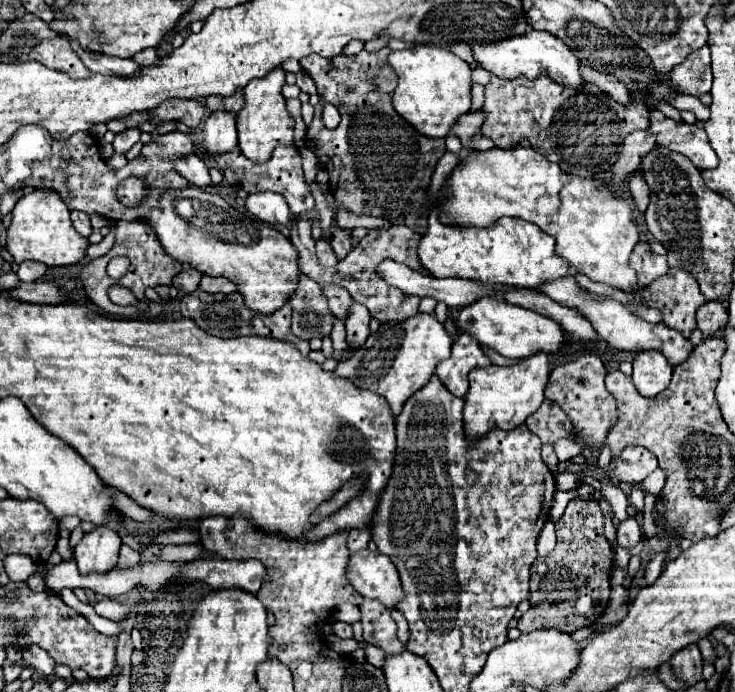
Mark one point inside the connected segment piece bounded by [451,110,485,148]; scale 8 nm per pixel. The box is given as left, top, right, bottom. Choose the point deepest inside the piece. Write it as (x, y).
(469, 124)

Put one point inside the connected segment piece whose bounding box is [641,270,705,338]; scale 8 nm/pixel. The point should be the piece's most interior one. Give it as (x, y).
(676, 295)

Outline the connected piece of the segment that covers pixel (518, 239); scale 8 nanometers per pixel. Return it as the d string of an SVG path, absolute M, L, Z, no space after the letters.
M439 210L429 214L427 234L419 242L419 260L435 278L467 278L531 290L571 274L569 262L555 256L555 240L535 224L519 218L501 218L501 224L491 228L445 226L439 222Z

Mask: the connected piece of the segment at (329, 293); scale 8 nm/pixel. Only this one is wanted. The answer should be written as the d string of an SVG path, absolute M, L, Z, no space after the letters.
M327 286L323 292L325 292L327 300L329 300L329 308L331 308L333 316L345 320L345 316L349 314L351 302L353 302L349 292L345 292L345 288L341 288L341 286Z

